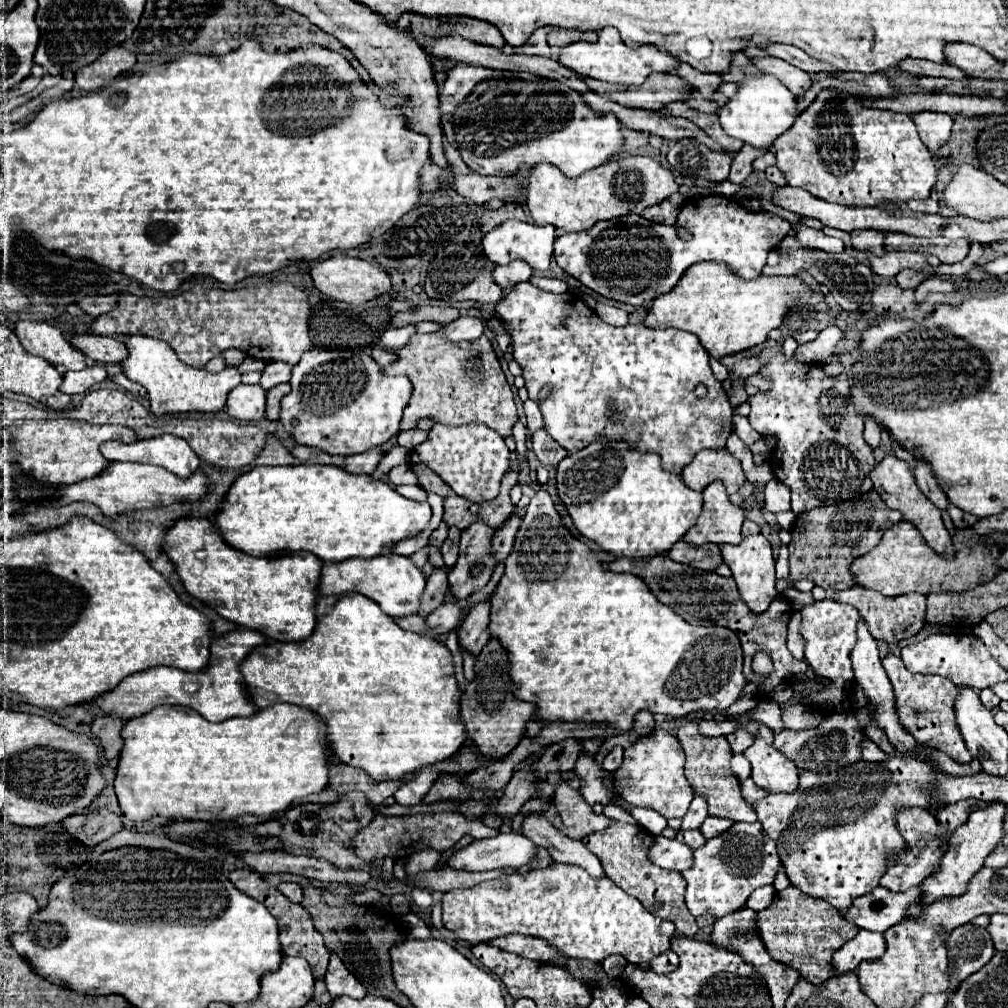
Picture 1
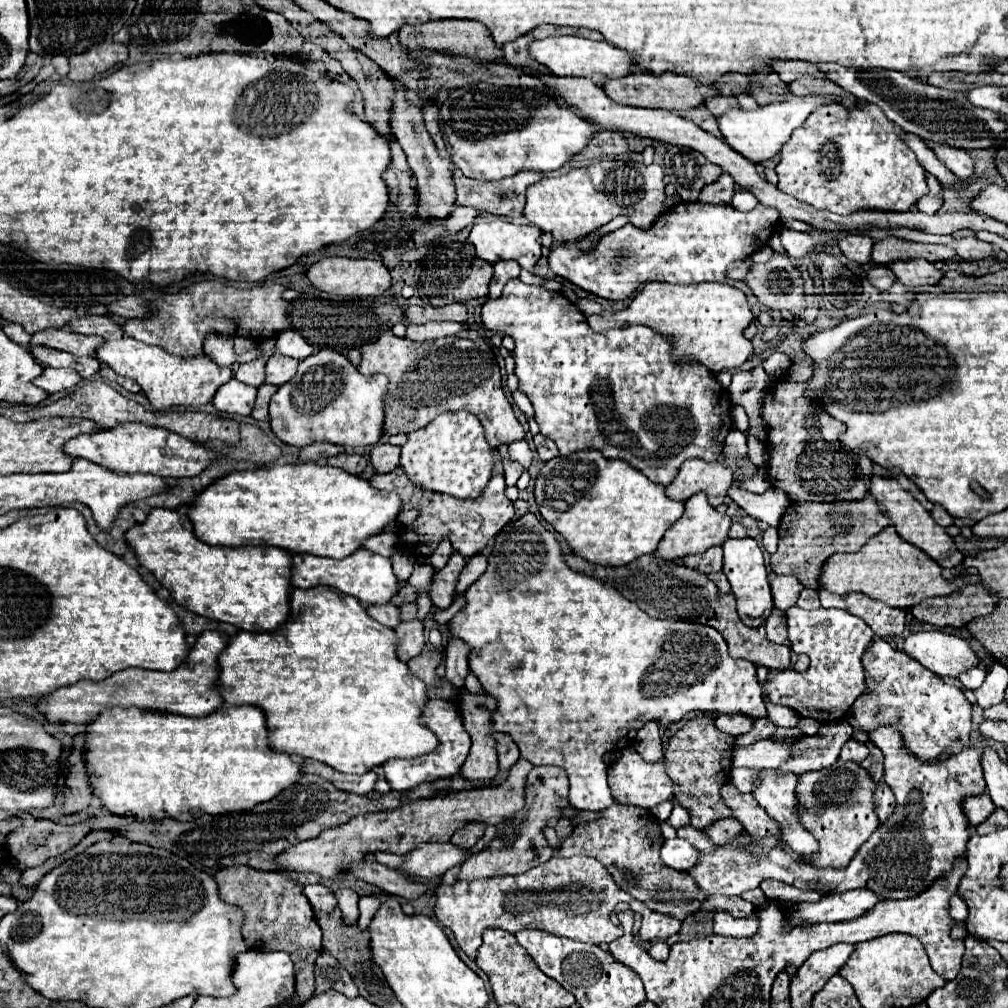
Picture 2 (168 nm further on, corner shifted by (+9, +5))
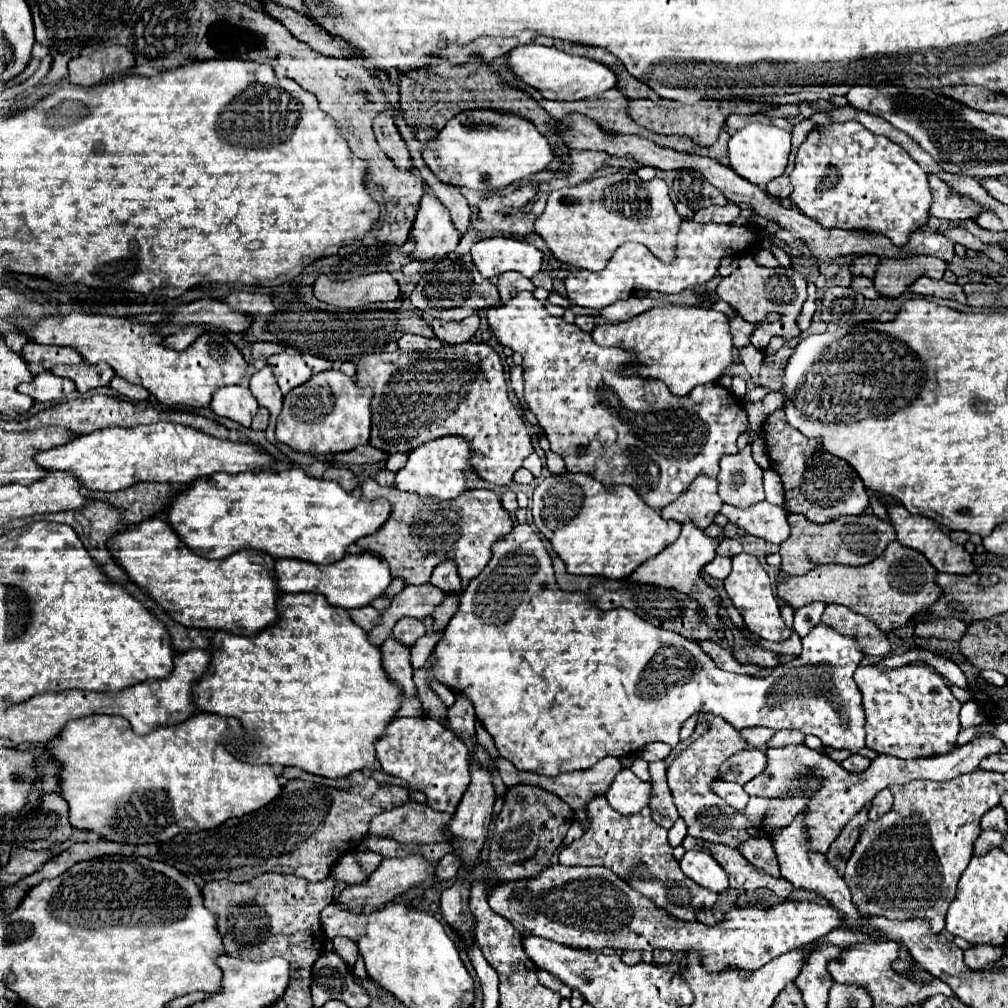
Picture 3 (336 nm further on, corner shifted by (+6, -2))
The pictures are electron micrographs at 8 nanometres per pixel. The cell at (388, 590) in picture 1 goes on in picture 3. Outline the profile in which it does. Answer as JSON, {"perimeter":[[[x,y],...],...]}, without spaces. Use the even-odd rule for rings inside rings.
{"perimeter":[[[371,553],[345,555],[345,559],[325,567],[299,559],[277,559],[275,563],[277,563],[277,583],[283,593],[305,593],[305,591],[321,593],[329,599],[331,605],[343,609],[357,609],[369,605],[373,599],[383,597],[391,583],[391,573],[387,563]]]}

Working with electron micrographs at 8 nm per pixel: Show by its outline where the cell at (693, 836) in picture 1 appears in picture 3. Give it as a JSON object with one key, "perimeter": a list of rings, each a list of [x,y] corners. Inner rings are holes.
{"perimeter":[[[687,835],[683,839],[683,847],[689,849],[705,849],[729,875],[729,887],[733,889],[743,889],[743,891],[753,891],[759,887],[767,887],[775,891],[779,897],[787,897],[793,891],[793,885],[785,879],[775,879],[769,873],[753,867],[745,857],[739,855],[737,849],[717,845],[717,843],[705,843],[701,839],[693,839]]]}

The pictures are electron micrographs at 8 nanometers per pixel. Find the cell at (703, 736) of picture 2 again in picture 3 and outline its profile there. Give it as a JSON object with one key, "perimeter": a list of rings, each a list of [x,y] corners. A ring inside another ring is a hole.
{"perimeter":[[[715,717],[711,721],[711,727],[695,739],[685,751],[681,751],[671,767],[667,769],[667,783],[671,789],[671,795],[675,799],[679,815],[685,819],[689,827],[689,835],[721,843],[727,847],[737,847],[741,839],[749,839],[753,835],[757,837],[769,837],[777,829],[791,823],[793,815],[797,811],[803,811],[807,805],[807,799],[813,797],[813,793],[823,785],[823,779],[817,775],[799,775],[793,783],[799,787],[799,795],[787,795],[787,797],[775,797],[775,799],[753,799],[749,801],[745,813],[733,811],[721,797],[717,797],[711,790],[712,783],[718,778],[719,767],[725,759],[729,759],[733,753],[739,753],[747,747],[747,743],[737,735],[737,729],[725,723],[721,717]]]}

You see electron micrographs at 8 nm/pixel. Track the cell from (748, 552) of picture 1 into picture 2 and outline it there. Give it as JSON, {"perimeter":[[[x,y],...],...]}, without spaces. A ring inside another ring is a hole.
{"perimeter":[[[754,538],[726,540],[722,544],[722,548],[724,548],[724,568],[722,568],[722,572],[726,574],[726,578],[732,586],[732,592],[736,596],[740,620],[750,628],[758,628],[766,622],[766,618],[770,616],[770,612],[774,608],[772,594],[770,594],[770,584],[768,584],[768,574],[766,574],[766,566],[764,566],[764,558],[762,558],[762,550],[760,550],[760,546]]]}

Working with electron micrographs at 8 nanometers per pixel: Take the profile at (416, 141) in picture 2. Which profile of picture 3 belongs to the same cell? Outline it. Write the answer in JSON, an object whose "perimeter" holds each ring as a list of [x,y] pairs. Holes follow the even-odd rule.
{"perimeter":[[[429,189],[421,199],[417,219],[411,229],[411,239],[415,241],[411,259],[419,261],[441,259],[453,253],[459,243],[459,231],[453,229],[449,211]]]}

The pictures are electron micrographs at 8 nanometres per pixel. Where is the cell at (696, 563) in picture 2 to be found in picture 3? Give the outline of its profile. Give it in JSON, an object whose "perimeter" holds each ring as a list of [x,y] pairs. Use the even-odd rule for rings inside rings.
{"perimeter":[[[717,555],[711,563],[707,563],[707,565],[703,567],[703,573],[707,573],[707,575],[713,577],[713,579],[721,579],[721,581],[723,581],[723,579],[731,573],[731,559]]]}

